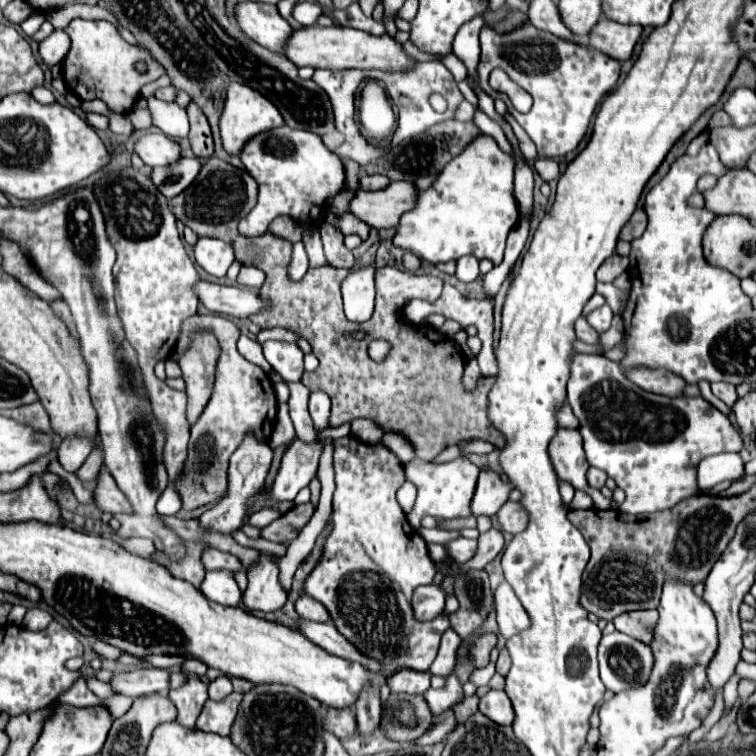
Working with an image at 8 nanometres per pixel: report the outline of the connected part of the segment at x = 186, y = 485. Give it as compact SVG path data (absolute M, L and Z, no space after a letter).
M190 316L180 330L178 344L174 348L174 360L190 348L192 334L208 330L218 338L220 358L216 366L216 384L212 398L190 430L188 462L182 476L174 482L174 488L182 496L182 508L194 510L204 504L214 504L228 488L228 458L240 446L246 432L254 432L256 438L268 440L276 424L276 396L270 378L262 368L248 362L238 350L236 342L240 336L238 326L222 316Z

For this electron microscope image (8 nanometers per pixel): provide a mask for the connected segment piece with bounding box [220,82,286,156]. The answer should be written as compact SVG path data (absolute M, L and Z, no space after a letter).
M230 82L228 92L226 92L226 106L220 118L220 134L222 134L222 144L224 150L232 156L240 156L242 148L246 146L246 142L250 138L254 138L256 134L262 134L266 130L274 130L284 126L284 118L280 116L280 110L268 102L268 98L264 98L258 90L252 90L250 86L238 84L238 82Z

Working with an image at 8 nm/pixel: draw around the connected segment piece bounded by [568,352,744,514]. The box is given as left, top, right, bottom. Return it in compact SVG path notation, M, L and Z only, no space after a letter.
M573 354L568 378L568 402L574 410L574 416L580 420L578 430L584 438L588 464L604 470L610 478L614 478L616 486L626 492L626 500L620 504L620 512L626 514L666 510L686 498L700 494L696 484L696 468L700 460L722 452L740 452L744 444L742 434L732 426L732 422L702 396L666 398L644 392L624 376L618 362L612 362L602 355Z

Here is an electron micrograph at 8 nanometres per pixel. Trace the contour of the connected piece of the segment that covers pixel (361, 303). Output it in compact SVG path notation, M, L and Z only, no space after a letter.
M360 268L342 282L344 312L352 322L366 322L374 312L374 268Z

